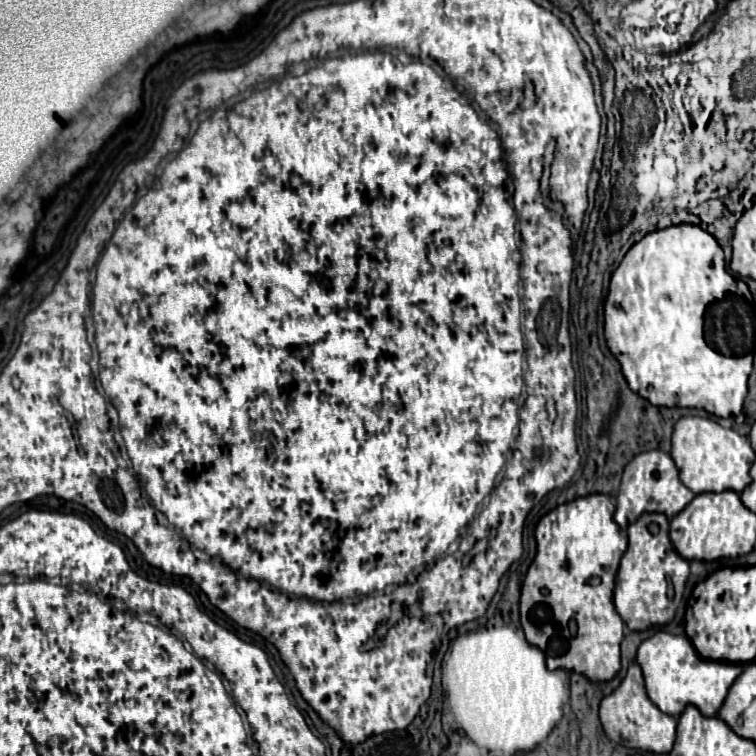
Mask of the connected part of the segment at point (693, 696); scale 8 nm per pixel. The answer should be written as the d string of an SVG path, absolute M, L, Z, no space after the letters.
M662 631L642 641L636 663L642 667L650 701L670 717L680 717L686 705L698 707L704 717L716 717L730 685L742 673L742 667L736 663L714 663L702 659L684 635L670 635Z

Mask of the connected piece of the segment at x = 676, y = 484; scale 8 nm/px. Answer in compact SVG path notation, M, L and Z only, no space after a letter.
M644 451L636 455L622 473L622 485L616 497L616 521L620 525L634 523L642 513L666 513L666 517L674 517L682 507L686 507L694 499L694 493L680 483L678 469L672 457L664 451Z

